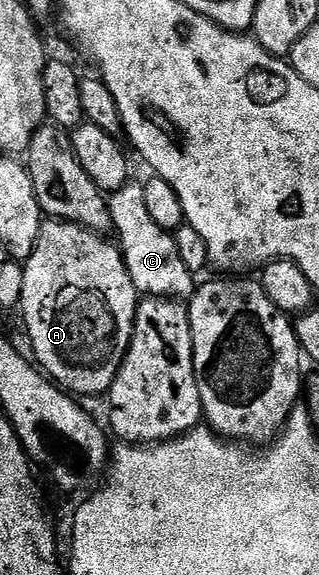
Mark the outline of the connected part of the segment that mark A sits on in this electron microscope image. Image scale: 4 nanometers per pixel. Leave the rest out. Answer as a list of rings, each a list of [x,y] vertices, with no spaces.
[[[48,219],[41,224],[40,234],[36,239],[36,245],[32,248],[32,253],[28,260],[23,262],[24,278],[22,279],[21,299],[18,304],[18,312],[24,316],[24,329],[28,332],[28,337],[32,340],[32,353],[35,364],[55,384],[69,394],[80,397],[92,397],[95,393],[107,394],[112,380],[116,377],[117,370],[120,369],[120,362],[128,348],[128,340],[132,338],[132,323],[136,318],[136,307],[138,304],[138,294],[130,275],[124,266],[124,257],[119,248],[111,240],[105,239],[101,234],[94,233],[90,229],[84,229],[80,225],[74,225],[70,221],[63,219]]]

